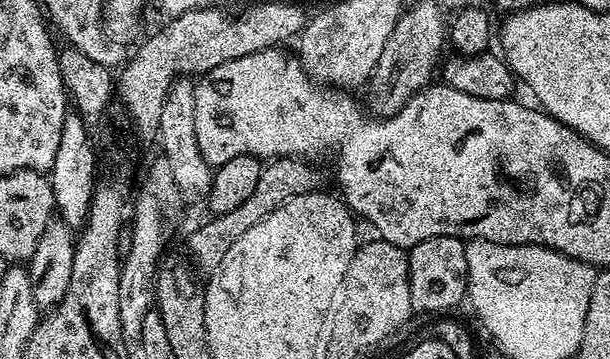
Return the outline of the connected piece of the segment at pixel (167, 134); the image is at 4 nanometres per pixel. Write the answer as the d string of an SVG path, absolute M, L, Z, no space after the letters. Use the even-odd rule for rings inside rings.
M192 77L173 80L163 102L157 139L163 150L162 157L170 163L175 184L186 203L202 203L208 197L214 173L212 165L203 158L195 135L195 88L196 81Z

